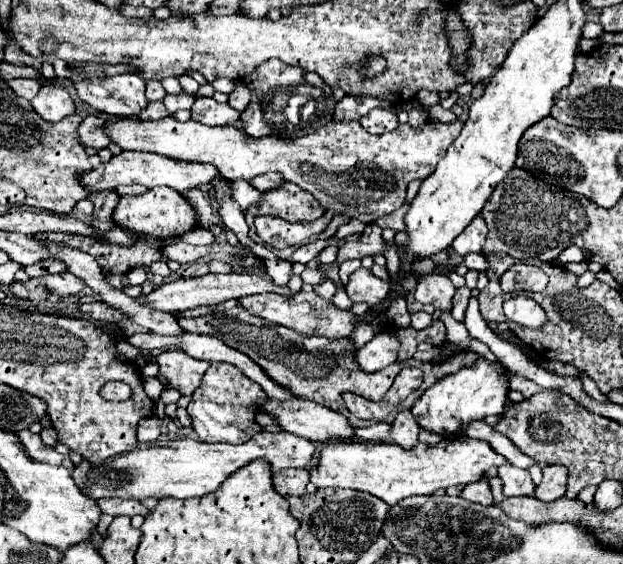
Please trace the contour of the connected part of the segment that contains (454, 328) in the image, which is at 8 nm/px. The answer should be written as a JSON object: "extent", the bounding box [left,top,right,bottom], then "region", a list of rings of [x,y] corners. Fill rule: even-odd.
{"extent":[441,312,497,364],"region":[[[441,312],[441,320],[443,320],[445,326],[447,326],[447,340],[449,340],[449,342],[461,346],[463,350],[473,350],[473,352],[479,352],[479,354],[487,354],[487,360],[489,360],[491,364],[497,364],[497,358],[489,352],[489,348],[487,348],[483,342],[471,338],[469,332],[467,332],[467,328],[465,328],[461,322],[453,320],[449,312]]]}

